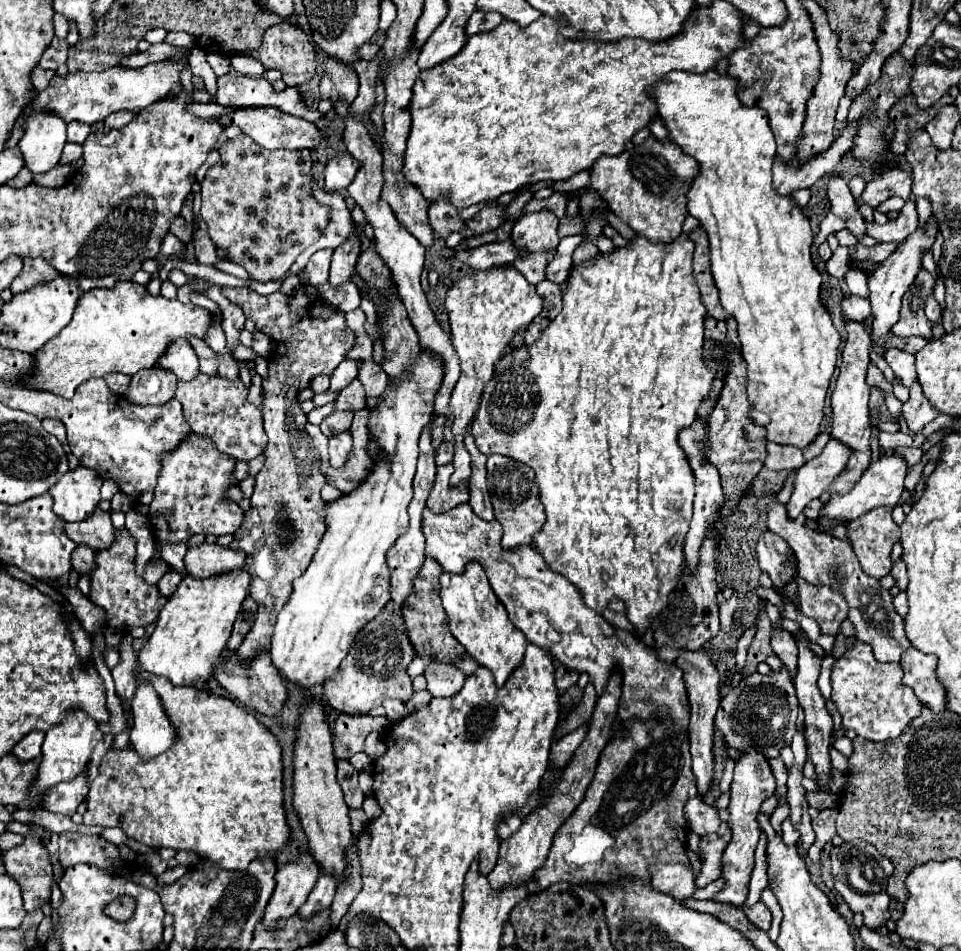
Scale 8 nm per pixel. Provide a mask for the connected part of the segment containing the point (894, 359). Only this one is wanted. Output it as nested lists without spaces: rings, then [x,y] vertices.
[[[888,349],[884,359],[888,361],[894,375],[902,381],[904,387],[912,387],[918,381],[916,367],[914,367],[914,355],[910,355],[906,351],[900,351],[900,349]]]

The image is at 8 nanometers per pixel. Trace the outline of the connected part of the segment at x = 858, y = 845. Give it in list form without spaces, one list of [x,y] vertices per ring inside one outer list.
[[[852,839],[838,847],[832,847],[830,861],[832,861],[834,889],[844,897],[848,907],[854,913],[862,913],[864,923],[870,929],[886,925],[886,921],[890,919],[890,913],[888,913],[890,897],[886,893],[886,883],[888,883],[890,875],[894,873],[892,859],[884,857],[872,843],[866,843],[862,839]]]

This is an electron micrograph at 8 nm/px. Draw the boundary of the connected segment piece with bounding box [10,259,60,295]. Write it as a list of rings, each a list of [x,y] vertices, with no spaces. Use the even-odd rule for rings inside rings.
[[[22,259],[22,261],[24,261],[24,271],[18,275],[18,279],[12,281],[12,287],[10,287],[12,295],[26,293],[36,285],[42,285],[60,277],[60,273],[50,263],[44,263],[44,259]]]

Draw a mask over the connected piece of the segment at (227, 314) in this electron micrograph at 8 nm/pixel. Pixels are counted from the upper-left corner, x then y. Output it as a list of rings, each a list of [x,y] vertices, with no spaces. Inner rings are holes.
[[[218,285],[210,287],[204,295],[210,297],[210,299],[214,299],[214,301],[220,305],[222,315],[224,315],[224,319],[222,319],[222,329],[224,329],[224,333],[226,333],[226,349],[228,349],[230,355],[234,355],[234,347],[240,345],[240,331],[244,329],[246,317],[244,317],[244,313],[242,313],[240,307],[236,307],[234,303],[230,303],[230,301],[220,293],[220,287],[218,287]]]

